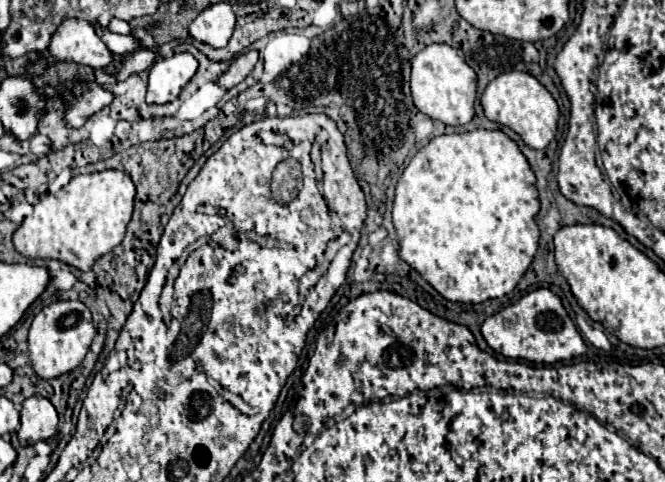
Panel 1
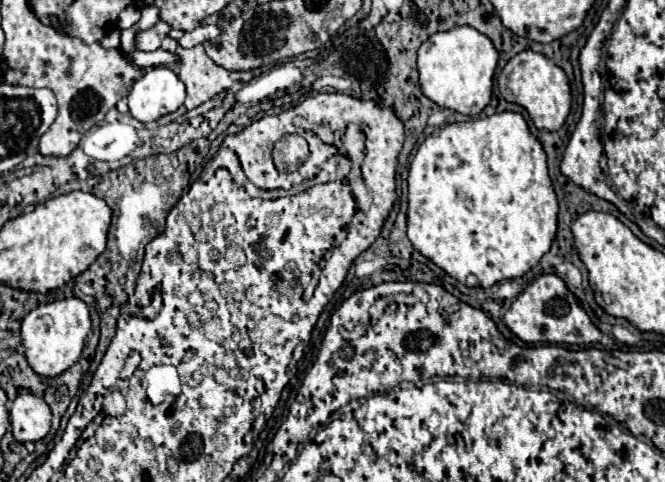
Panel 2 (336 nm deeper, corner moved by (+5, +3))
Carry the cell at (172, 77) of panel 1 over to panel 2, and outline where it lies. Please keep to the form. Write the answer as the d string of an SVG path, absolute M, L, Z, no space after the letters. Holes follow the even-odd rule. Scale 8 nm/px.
M153 67L135 81L129 93L129 113L151 123L167 113L177 111L185 101L185 83L169 67Z

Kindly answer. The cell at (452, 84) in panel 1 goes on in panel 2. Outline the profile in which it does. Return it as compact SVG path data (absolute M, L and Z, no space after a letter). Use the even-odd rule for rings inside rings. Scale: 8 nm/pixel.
M463 25L453 27L443 33L435 33L419 47L417 71L419 71L419 87L425 97L445 109L453 109L463 115L479 115L491 99L493 89L493 73L497 67L499 53L495 51L489 37L479 33L477 29Z

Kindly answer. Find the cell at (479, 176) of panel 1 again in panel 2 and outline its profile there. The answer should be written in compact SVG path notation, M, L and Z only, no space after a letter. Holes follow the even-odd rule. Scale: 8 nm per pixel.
M513 111L495 113L491 117L481 117L481 119L475 119L475 121L465 121L465 123L451 123L451 125L445 125L443 129L439 129L437 133L429 135L421 143L417 155L413 157L413 161L409 165L409 177L407 177L407 183L409 183L407 237L409 237L409 241L413 243L415 251L419 251L423 257L431 259L437 267L441 267L447 275L451 275L459 283L469 283L473 287L491 287L491 285L495 285L497 281L503 281L503 279L523 277L549 251L551 241L555 239L555 231L557 231L559 203L557 203L553 183L551 183L549 173L547 173L547 157L545 157L545 151L543 151L541 143L531 135L523 115L513 113Z

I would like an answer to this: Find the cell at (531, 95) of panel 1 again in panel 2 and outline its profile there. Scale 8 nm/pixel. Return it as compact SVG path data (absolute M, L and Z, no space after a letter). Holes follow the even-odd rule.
M521 51L503 67L499 79L499 91L505 101L517 103L527 109L533 125L541 131L557 131L565 123L571 109L569 79L553 61L535 51Z

